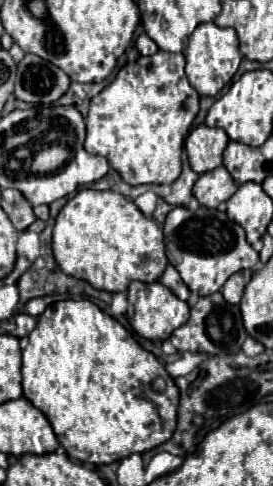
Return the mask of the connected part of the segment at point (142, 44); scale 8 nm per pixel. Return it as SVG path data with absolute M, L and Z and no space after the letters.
M147 35L137 37L135 47L137 47L137 51L139 51L141 55L153 55L153 53L157 53L157 51L159 51L159 47L155 45L155 41L151 41Z

